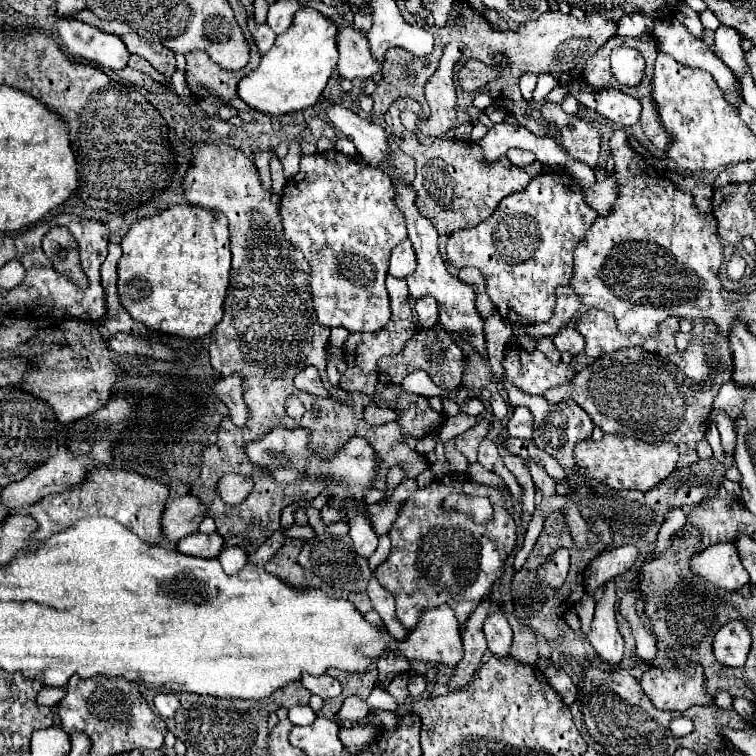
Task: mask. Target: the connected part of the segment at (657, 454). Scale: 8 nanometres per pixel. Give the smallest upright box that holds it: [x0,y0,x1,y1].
[575,434,677,490]

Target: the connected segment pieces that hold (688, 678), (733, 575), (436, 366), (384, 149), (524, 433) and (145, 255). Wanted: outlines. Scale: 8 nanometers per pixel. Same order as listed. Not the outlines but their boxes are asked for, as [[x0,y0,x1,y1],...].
[[641,656,709,712],[689,542,749,590],[377,326,463,388],[325,104,389,166],[507,406,533,438],[117,204,231,340]]

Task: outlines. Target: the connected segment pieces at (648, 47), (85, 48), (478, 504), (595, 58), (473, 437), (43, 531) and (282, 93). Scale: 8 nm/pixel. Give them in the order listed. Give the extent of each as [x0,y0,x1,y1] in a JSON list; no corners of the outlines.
[[623,34,657,78],[55,16,129,72],[443,492,493,524],[583,36,625,90],[453,420,489,464],[31,468,169,544],[239,6,337,116]]

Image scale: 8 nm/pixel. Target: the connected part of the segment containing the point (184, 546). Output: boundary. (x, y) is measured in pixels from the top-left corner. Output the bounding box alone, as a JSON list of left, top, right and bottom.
[177,532,221,558]

